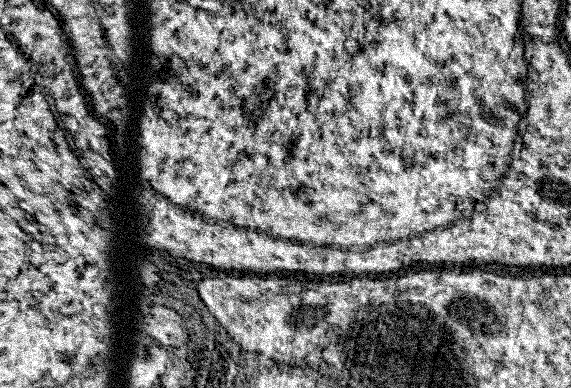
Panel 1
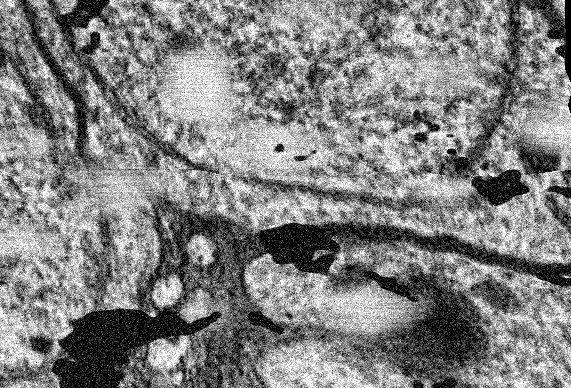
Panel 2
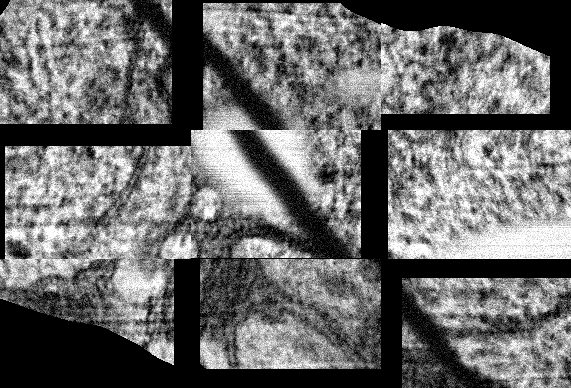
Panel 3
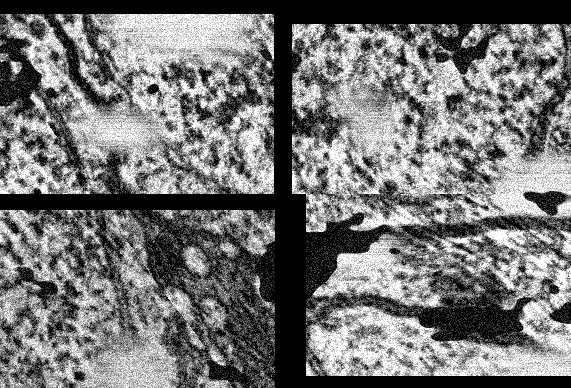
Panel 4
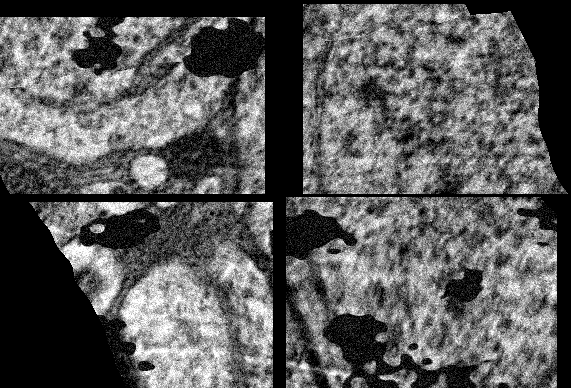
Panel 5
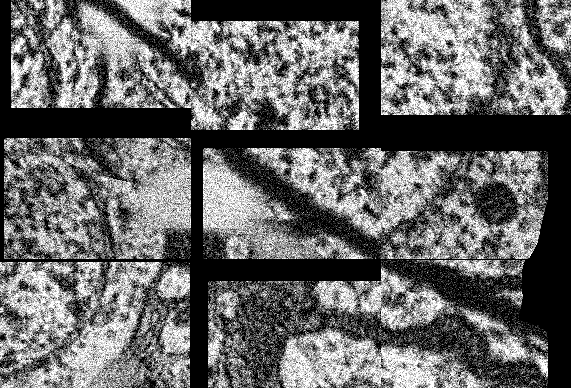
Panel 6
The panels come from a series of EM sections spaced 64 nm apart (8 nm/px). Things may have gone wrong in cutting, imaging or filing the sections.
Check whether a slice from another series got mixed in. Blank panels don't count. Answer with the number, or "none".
none

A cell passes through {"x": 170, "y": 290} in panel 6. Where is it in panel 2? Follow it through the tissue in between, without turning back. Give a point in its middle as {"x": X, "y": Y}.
{"x": 167, "y": 291}

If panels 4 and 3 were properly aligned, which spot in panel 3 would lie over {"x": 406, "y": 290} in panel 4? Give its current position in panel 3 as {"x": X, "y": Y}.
{"x": 355, "y": 309}

